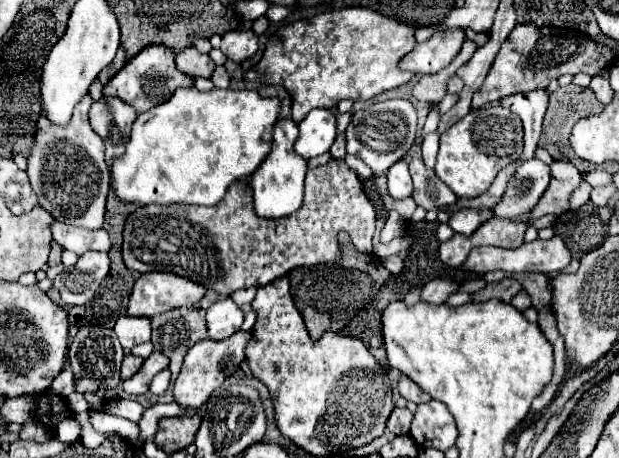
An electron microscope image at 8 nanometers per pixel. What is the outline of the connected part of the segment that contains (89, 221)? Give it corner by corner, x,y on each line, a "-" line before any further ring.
90,93
84,95
74,107
70,123
66,127
54,127
50,119
46,119
46,113
40,113
38,123
36,123
36,141
32,147
32,153
28,157
28,177
34,193
38,195
38,203
56,219
74,227
84,227
84,229
102,229
104,223
104,207
106,207
106,195
110,191
110,175
108,175
108,165
104,161
104,141
98,133
92,131
88,123
88,109
92,105

